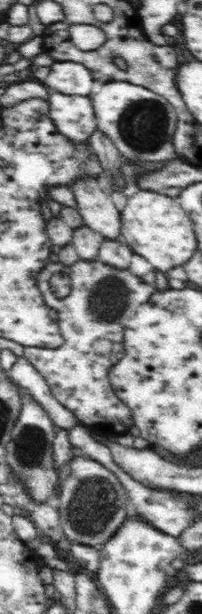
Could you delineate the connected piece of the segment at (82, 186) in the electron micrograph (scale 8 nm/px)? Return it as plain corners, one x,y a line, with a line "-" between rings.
81,178
70,187
78,204
78,211
84,225
107,240
119,240
121,219
120,211
112,205
107,190
101,180

